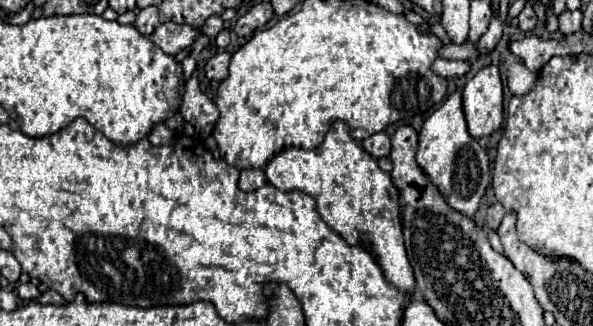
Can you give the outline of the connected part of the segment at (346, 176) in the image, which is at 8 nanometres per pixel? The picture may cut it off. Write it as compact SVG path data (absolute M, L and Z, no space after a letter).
M345 121L331 123L323 143L311 151L283 149L265 167L267 181L279 191L299 189L315 199L317 211L323 221L337 231L347 243L365 243L365 247L377 255L377 261L397 289L411 295L415 291L415 277L409 265L403 233L401 233L401 207L399 191L387 171L381 171L377 161L357 145Z

